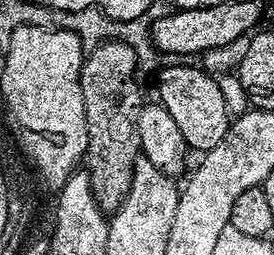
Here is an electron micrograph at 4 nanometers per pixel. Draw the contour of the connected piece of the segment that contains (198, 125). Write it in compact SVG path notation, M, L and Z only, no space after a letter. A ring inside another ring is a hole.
M191 62L171 63L175 64L169 65L168 68L166 66L160 67L157 72L157 79L159 78L158 103L162 104L174 121L177 122L178 129L181 130L188 149L195 151L196 148L196 153L202 154L213 146L217 146L217 142L221 142L221 138L225 138L227 133L229 113L225 102L225 94L221 94L221 86L214 75L211 77L209 73L202 72L199 68L194 68Z

